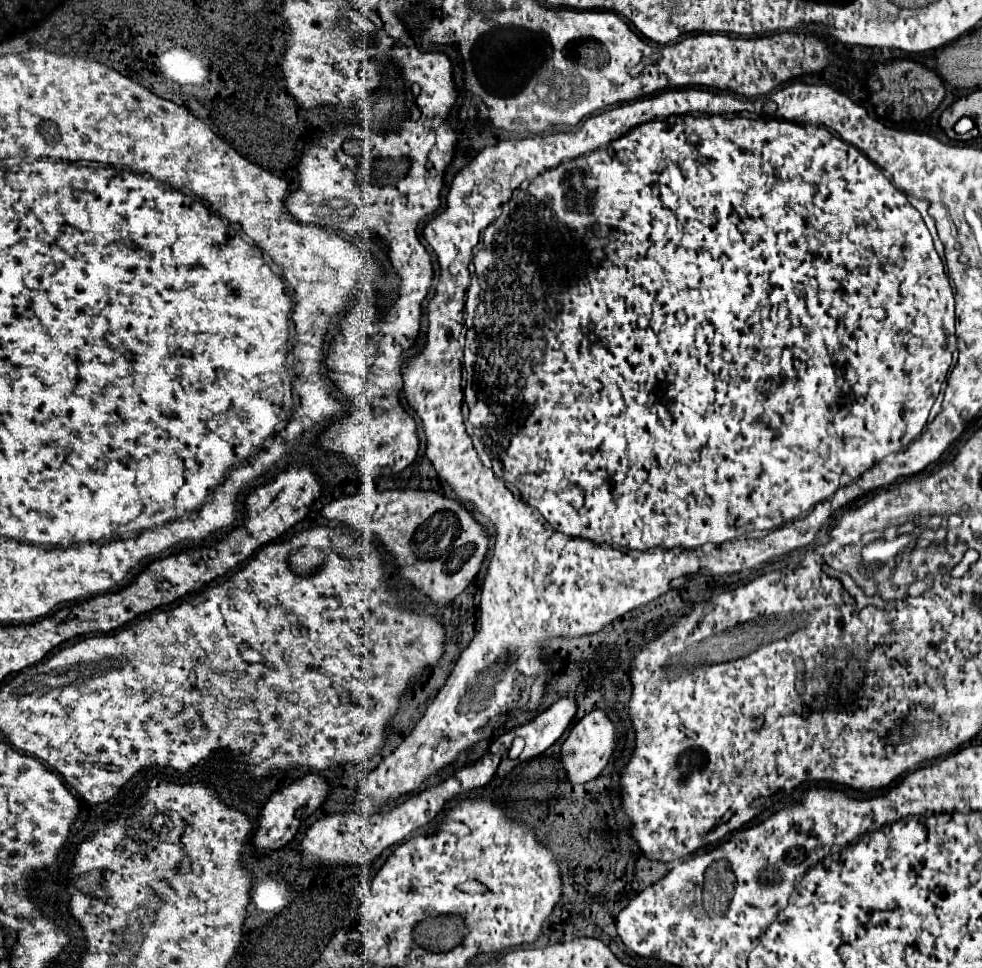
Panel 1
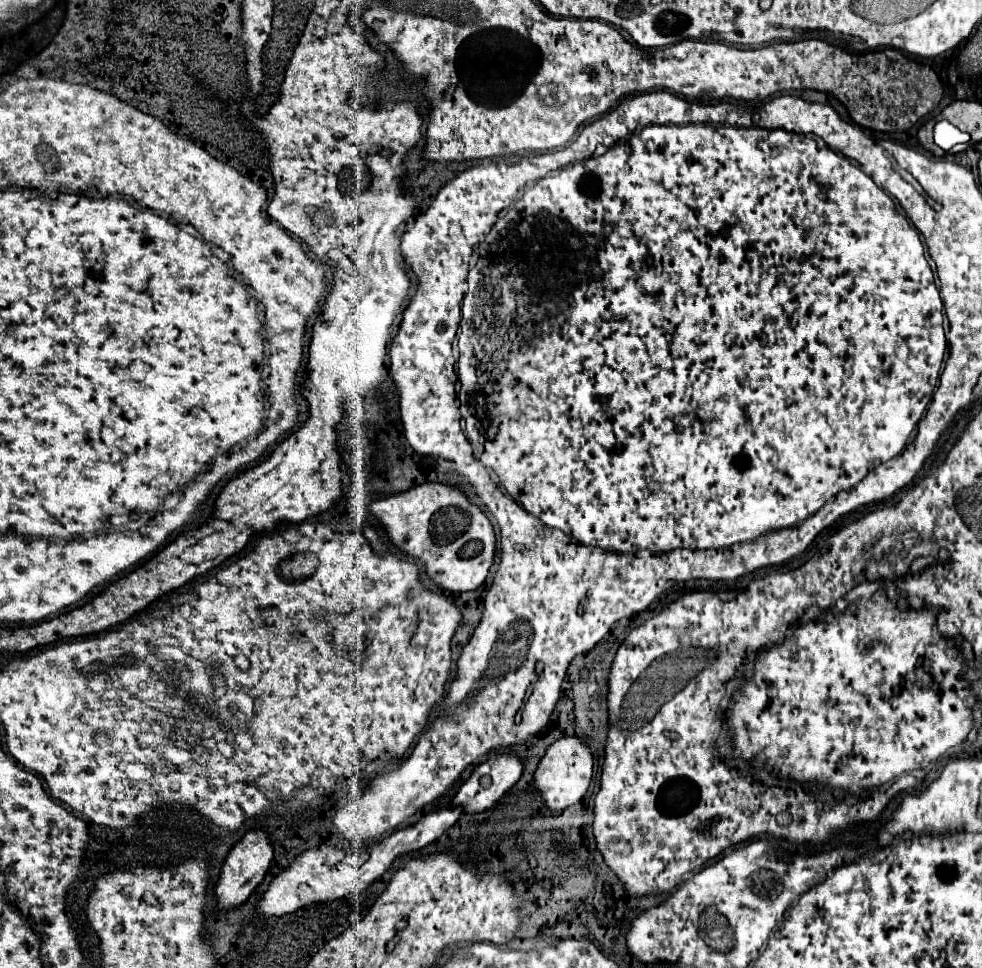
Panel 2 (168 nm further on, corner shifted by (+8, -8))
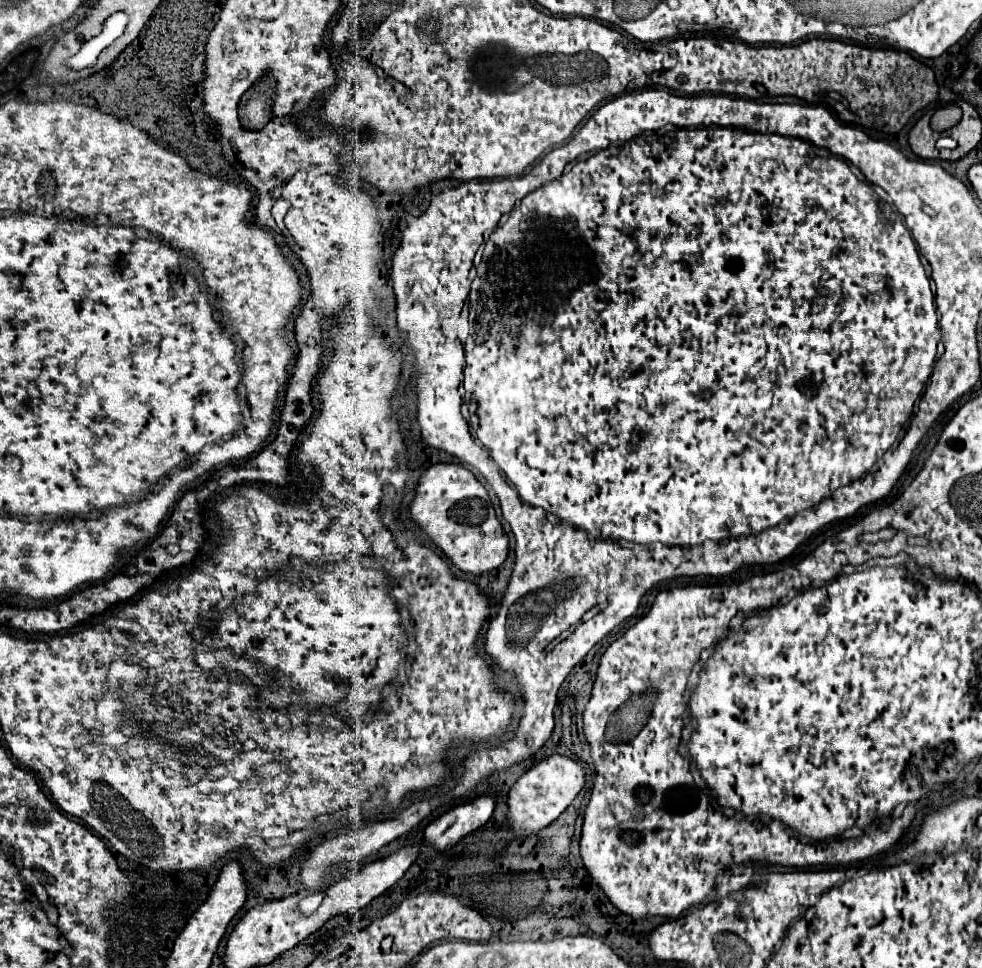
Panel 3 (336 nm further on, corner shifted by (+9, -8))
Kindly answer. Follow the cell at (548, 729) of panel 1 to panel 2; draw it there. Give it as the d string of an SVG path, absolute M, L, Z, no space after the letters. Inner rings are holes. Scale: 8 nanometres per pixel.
M493 754L463 782L451 806L459 806L463 814L485 812L521 778L521 772L523 762L515 754Z

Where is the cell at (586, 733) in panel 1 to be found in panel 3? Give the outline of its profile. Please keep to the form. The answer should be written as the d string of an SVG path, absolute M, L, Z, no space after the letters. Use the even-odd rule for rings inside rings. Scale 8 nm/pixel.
M562 754L546 756L542 762L532 766L524 776L520 776L520 780L512 786L508 794L510 828L516 832L516 836L530 836L546 828L574 802L574 798L584 788L584 782L586 782L584 766L578 760L572 760Z

